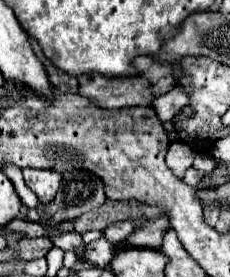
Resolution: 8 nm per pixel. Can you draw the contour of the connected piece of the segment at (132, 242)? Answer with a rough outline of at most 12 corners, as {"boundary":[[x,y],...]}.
{"boundary":[[165,214],[137,228],[123,242],[127,248],[161,246],[169,218]]}

